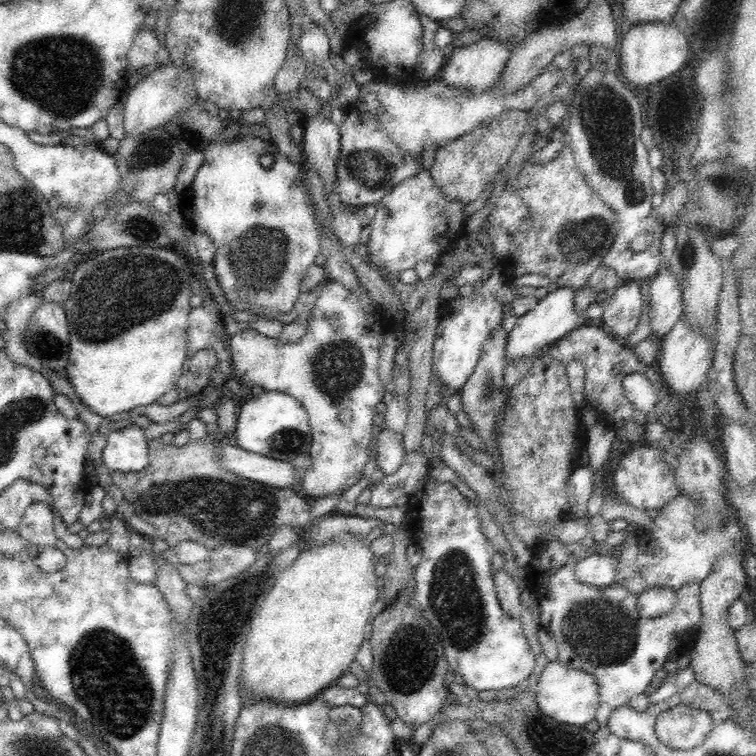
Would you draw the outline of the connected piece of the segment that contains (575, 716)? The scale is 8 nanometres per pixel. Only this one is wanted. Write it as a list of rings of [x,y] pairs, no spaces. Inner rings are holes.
[[[549,662],[539,674],[539,681],[534,687],[536,705],[540,711],[564,724],[584,726],[594,724],[595,714],[599,706],[599,692],[596,679],[581,670],[574,670],[558,662]]]

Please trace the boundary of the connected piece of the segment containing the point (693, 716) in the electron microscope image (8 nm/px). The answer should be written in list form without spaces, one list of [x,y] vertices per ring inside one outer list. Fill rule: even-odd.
[[[677,704],[658,714],[655,731],[660,742],[674,750],[698,746],[712,730],[709,712],[690,705]]]

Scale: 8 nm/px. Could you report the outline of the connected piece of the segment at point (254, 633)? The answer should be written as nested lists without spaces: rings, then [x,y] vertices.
[[[350,533],[341,534],[325,545],[300,551],[298,558],[279,574],[274,590],[268,591],[261,609],[250,623],[240,666],[242,686],[267,703],[292,705],[318,697],[324,689],[337,684],[355,660],[364,640],[370,609],[378,598],[373,555],[361,538]]]

